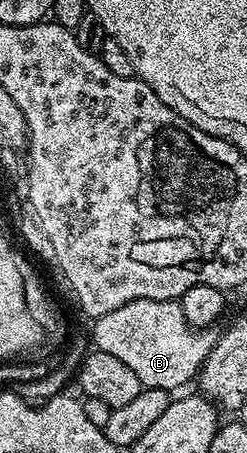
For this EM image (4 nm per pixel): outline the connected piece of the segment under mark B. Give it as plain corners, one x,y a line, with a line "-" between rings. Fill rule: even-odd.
177,300
127,302
119,310
96,317
92,324
91,344
96,351
112,354
131,366
142,388
162,388
170,393
200,373
201,364
218,338
212,327
192,328

